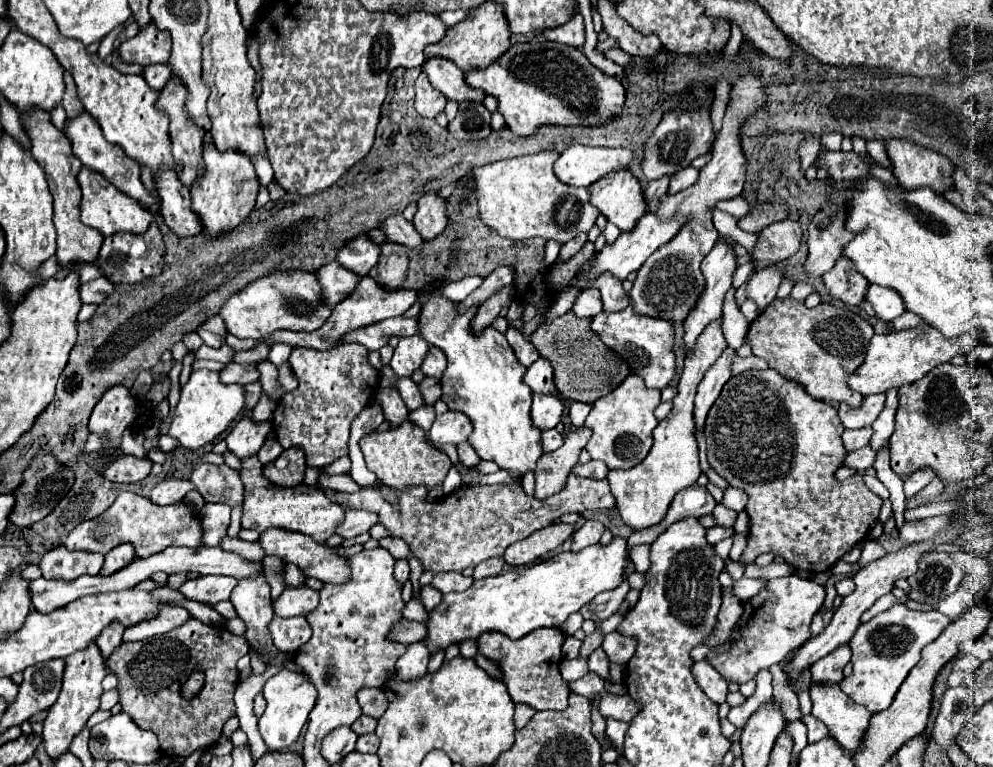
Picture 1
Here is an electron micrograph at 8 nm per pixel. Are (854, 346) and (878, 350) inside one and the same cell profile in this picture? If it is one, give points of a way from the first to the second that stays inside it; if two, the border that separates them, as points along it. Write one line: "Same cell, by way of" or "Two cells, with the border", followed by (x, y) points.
Two cells, with the border (864, 397), (862, 394), (859, 394), (859, 391), (853, 390), (848, 385), (848, 379), (865, 362), (867, 348), (875, 334)

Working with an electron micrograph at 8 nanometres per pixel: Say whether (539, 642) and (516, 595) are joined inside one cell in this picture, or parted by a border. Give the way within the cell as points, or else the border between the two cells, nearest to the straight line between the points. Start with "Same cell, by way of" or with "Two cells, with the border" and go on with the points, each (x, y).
Two cells, with the border (476, 639), (482, 633), (497, 631), (511, 638), (512, 641), (518, 641), (519, 638), (526, 637), (527, 634), (534, 633), (539, 628), (560, 627)

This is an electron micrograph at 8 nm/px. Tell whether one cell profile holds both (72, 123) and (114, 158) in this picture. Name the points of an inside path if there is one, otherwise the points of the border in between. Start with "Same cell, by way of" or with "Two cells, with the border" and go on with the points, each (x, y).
Same cell, by way of (87, 138)

